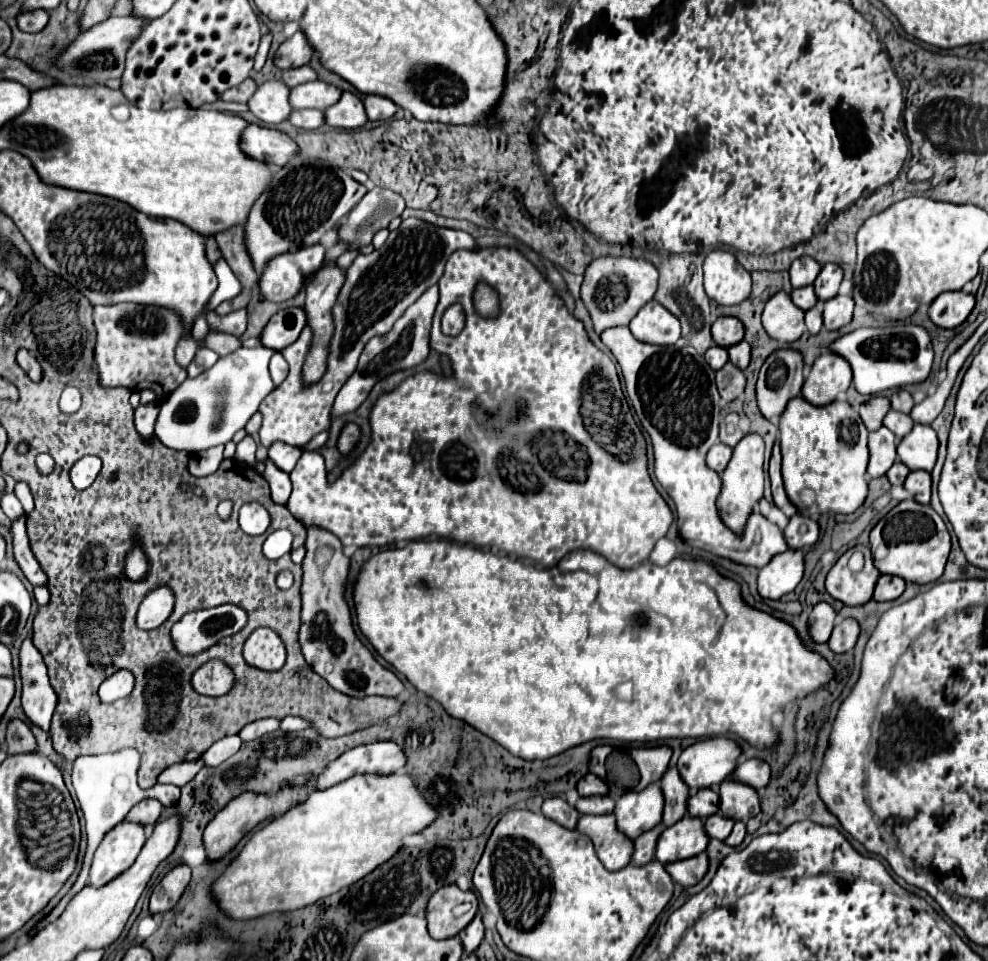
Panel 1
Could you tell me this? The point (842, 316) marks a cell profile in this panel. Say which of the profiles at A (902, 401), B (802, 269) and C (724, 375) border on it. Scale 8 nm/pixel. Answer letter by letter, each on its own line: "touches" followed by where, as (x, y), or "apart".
A: apart
B: apart
C: apart

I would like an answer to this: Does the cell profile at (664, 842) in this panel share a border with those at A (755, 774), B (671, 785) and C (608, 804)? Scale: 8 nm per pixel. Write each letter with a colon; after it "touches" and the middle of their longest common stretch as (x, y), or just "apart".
A: apart
B: touches (676, 822)
C: apart

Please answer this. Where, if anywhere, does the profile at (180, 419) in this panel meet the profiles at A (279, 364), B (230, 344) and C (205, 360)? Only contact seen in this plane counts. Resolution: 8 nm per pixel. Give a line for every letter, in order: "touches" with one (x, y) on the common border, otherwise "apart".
A: touches (269, 371)
B: touches (232, 352)
C: touches (204, 371)

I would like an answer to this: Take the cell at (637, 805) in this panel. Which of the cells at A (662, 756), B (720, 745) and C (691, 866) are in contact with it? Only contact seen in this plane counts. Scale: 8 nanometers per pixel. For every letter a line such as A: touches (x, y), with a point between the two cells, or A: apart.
A: touches (648, 786)
B: apart
C: apart

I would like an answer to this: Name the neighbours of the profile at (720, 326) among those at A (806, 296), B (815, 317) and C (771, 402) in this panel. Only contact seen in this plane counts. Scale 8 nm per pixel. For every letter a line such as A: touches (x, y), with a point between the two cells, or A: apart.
A: apart
B: apart
C: apart

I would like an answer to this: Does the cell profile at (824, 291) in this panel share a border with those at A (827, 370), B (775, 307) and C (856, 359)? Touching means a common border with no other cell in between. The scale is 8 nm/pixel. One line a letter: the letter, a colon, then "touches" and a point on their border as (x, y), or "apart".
A: apart
B: apart
C: apart

